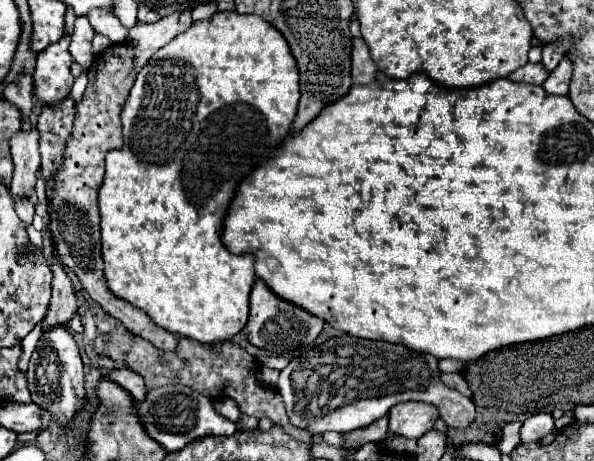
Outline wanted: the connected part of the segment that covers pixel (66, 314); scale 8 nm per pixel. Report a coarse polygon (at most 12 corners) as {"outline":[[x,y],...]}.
{"outline":[[52,263],[52,303],[42,333],[68,325],[76,295],[66,269]]}

